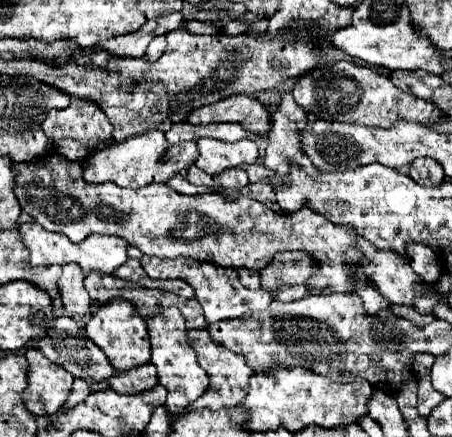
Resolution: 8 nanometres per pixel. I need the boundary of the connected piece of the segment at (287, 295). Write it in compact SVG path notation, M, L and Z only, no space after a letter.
M299 285L299 287L289 287L289 289L283 289L283 291L275 293L275 299L279 299L279 301L295 301L295 299L301 299L305 293L309 293L309 289L305 285Z

